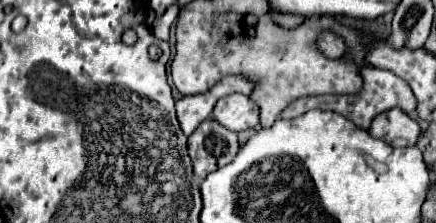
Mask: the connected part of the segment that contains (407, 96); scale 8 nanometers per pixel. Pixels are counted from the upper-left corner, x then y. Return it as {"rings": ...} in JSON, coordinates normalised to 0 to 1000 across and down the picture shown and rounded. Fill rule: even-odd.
{"rings":[[[833,296],[828,305],[828,350],[837,368],[828,413],[819,413],[810,430],[700,430],[700,439],[681,439],[672,466],[658,475],[654,520],[658,529],[677,529],[677,520],[690,520],[690,511],[700,511],[700,502],[709,502],[718,484],[736,484],[741,475],[741,493],[773,502],[773,511],[810,538],[823,574],[846,583],[856,529],[878,511],[878,502],[888,502],[888,493],[897,493],[897,484],[920,484],[929,511],[947,511],[952,502],[956,439],[947,422],[943,386],[924,350],[906,341],[892,314],[869,314],[869,305],[856,305],[856,296]]]}

